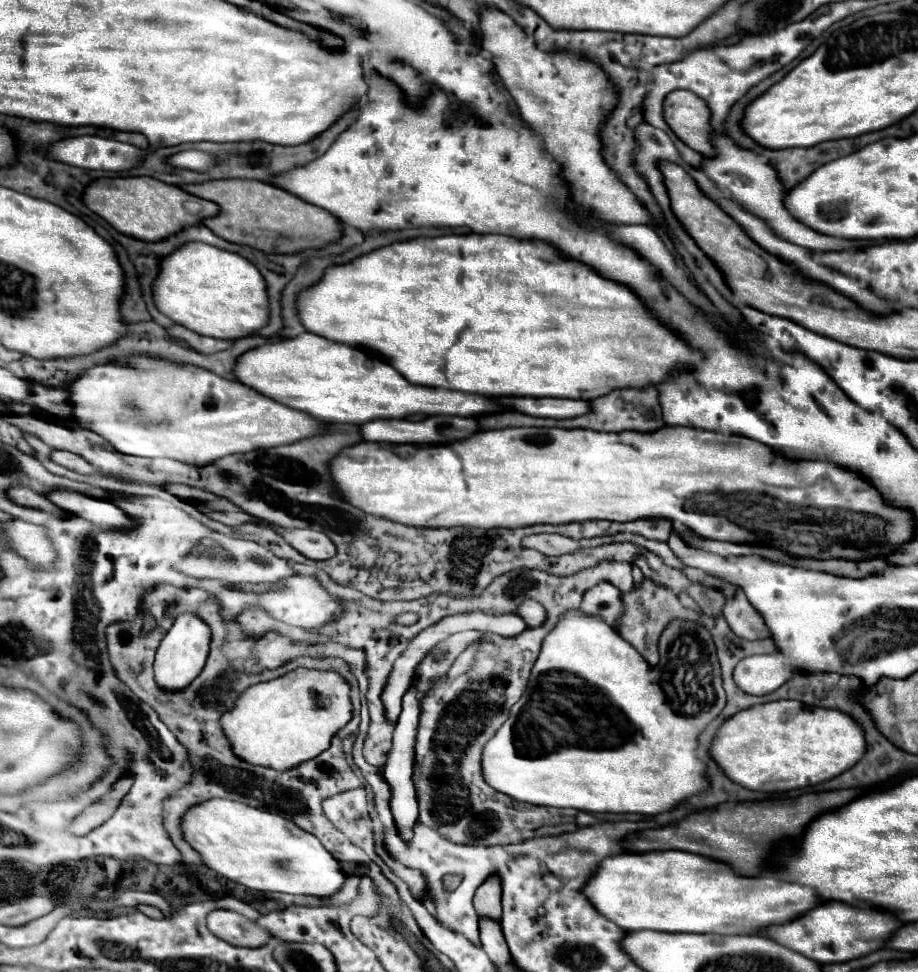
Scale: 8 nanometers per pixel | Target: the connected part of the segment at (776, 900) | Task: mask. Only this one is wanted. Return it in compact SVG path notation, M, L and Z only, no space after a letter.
M668 850L641 854L617 854L605 858L599 870L583 884L583 896L599 914L623 930L659 930L659 932L693 932L693 934L749 934L769 924L783 924L821 904L813 890L799 884L785 884L775 878L737 876L721 862L691 854Z

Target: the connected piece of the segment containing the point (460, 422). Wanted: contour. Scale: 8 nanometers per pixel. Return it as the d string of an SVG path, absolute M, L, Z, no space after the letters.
M427 416L425 420L411 422L411 420L371 420L359 428L363 440L369 442L387 442L387 444L447 444L453 440L469 438L477 432L475 418L461 418L461 416Z

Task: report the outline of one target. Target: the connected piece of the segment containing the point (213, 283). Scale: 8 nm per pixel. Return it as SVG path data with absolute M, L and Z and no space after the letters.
M189 242L175 248L165 260L159 264L159 272L151 284L151 294L157 310L171 318L175 324L181 324L197 334L213 336L213 338L241 338L259 330L267 322L267 294L265 282L259 270L239 254L213 248L201 242Z

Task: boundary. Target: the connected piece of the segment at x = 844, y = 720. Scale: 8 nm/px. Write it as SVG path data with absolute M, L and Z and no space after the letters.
M777 700L757 704L725 720L711 740L711 758L735 784L755 792L789 792L821 784L865 754L863 730L843 712Z

